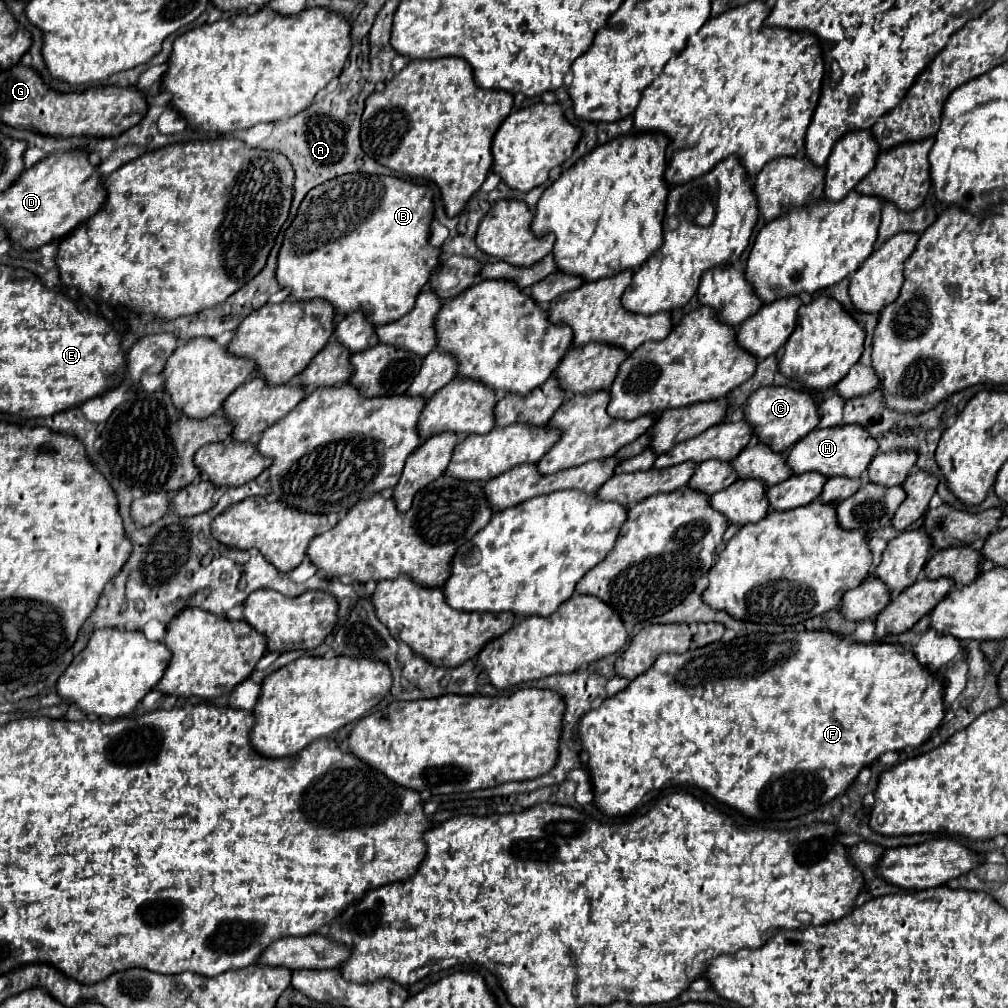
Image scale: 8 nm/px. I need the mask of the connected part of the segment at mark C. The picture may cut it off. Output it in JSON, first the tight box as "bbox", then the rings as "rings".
{"bbox":[745,386,819,452],"rings":[[[765,386],[755,390],[745,404],[745,420],[753,424],[755,436],[769,444],[775,452],[787,452],[797,440],[819,426],[819,404],[807,390],[793,390],[787,386]]]}

